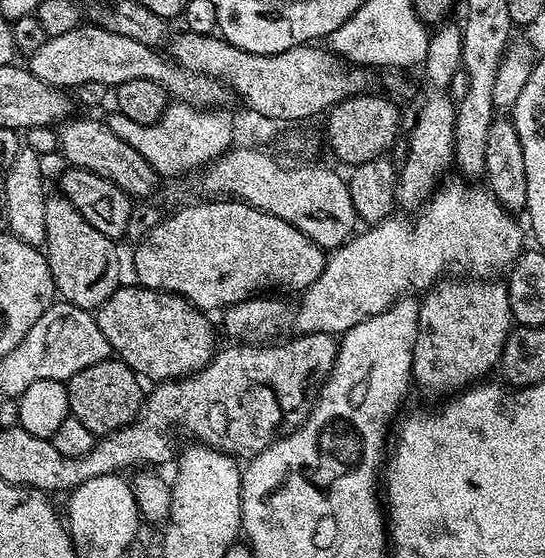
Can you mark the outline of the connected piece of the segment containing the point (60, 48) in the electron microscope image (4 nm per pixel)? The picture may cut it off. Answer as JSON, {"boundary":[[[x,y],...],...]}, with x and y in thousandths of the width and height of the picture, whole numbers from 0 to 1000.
{"boundary":[[[150,43],[110,65],[88,66],[51,102],[50,122],[68,142],[106,158],[139,158],[161,145],[180,145],[191,154],[211,158],[235,143],[270,142],[292,149],[312,174],[367,194],[387,194],[409,185],[406,181],[413,176],[417,158],[404,142],[336,124],[323,109],[308,102],[303,106],[288,95],[283,84],[204,57],[182,43]]]}

